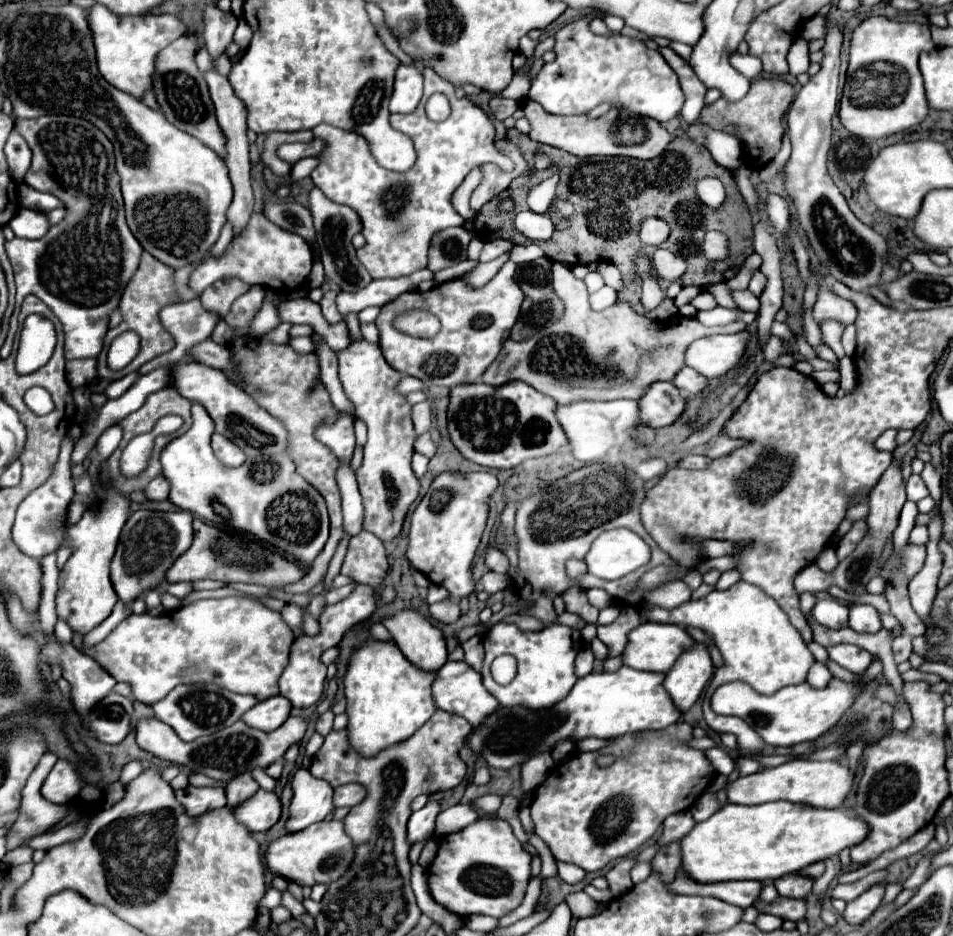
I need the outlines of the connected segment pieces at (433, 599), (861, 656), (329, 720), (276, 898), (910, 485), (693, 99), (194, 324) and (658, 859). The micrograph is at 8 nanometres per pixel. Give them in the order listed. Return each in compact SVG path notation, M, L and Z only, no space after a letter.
M431 584L428 590L428 596L427 596L427 603L433 604L437 602L441 602L449 597L449 593L447 590L441 586L436 584Z
M837 644L831 646L827 652L831 660L835 660L839 666L851 670L854 674L862 674L872 662L872 655L868 651L853 644Z
M331 710L325 712L325 714L321 714L319 720L317 720L317 732L323 734L323 736L327 736L331 732L331 728L333 728L333 718L335 718L335 714Z
M271 886L271 888L265 892L265 896L261 898L261 906L267 908L267 910L273 910L273 908L277 908L279 904L281 904L281 892Z
M911 474L911 478L907 480L907 500L919 502L925 496L929 496L929 490L927 490L923 478L919 474Z
M671 48L669 50L661 50L661 54L679 76L681 88L685 92L685 106L681 110L681 118L687 124L691 124L691 122L695 122L699 118L701 108L705 106L707 88L703 86L703 82L699 78L695 78L695 72L691 70L691 66L687 66L687 62L681 56L677 56Z
M199 298L165 306L159 312L159 318L161 318L163 328L177 342L177 350L163 354L165 364L181 360L185 356L185 350L191 348L195 342L209 338L213 328L219 322L219 318L215 318L215 314L207 314L207 310L203 310Z
M673 840L669 844L665 844L657 856L651 860L653 870L661 874L663 882L671 882L671 878L675 878L677 868L681 866L681 846L679 840Z

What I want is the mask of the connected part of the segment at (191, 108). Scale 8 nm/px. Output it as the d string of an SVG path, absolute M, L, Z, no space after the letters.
M189 34L177 38L171 46L167 46L167 50L163 50L157 58L157 68L153 76L153 92L157 96L161 112L173 126L199 138L203 144L213 148L225 160L227 158L227 138L217 124L215 108L213 108L209 90L207 90L207 82L203 74L199 72L199 68L195 66L193 56L195 56L195 40Z

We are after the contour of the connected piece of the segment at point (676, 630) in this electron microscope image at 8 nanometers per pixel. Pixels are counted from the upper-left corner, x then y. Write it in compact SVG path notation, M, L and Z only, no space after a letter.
M643 622L641 626L637 626L631 634L629 634L629 642L625 646L623 652L623 662L635 670L643 670L643 672L659 672L659 674L667 674L673 664L675 658L679 658L683 652L687 652L689 648L695 646L695 640L687 634L685 628L677 626L677 624L659 624L659 622Z

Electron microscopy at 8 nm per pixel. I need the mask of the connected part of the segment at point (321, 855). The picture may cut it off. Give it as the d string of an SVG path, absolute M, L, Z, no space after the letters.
M323 820L305 828L303 832L285 834L279 840L275 840L265 852L265 862L275 876L283 876L301 886L315 886L315 884L331 884L337 878L341 878L351 866L353 856L355 856L355 844L347 836L343 820Z

